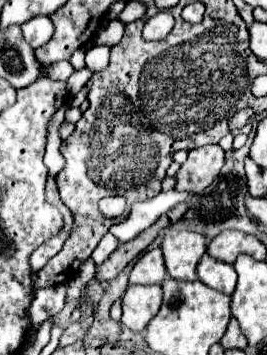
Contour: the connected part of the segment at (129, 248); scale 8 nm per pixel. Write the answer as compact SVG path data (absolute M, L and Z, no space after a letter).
M179 203L175 209L171 209L169 213L161 215L151 227L147 227L147 231L143 231L137 239L119 245L119 247L111 253L111 257L109 257L103 265L97 267L97 279L99 279L99 281L111 281L113 277L117 277L139 253L143 253L143 251L153 243L153 239L157 237L157 233L159 233L163 227L167 227L169 223L179 221L179 219L187 213L187 207L189 207L189 203Z

